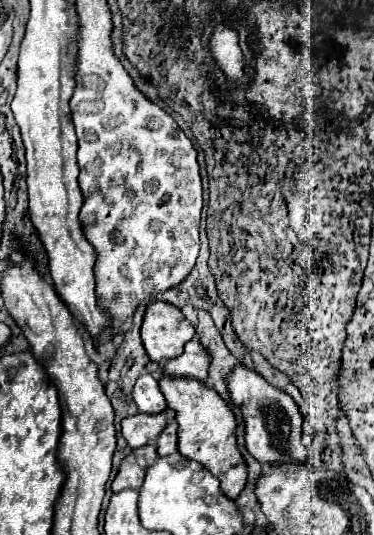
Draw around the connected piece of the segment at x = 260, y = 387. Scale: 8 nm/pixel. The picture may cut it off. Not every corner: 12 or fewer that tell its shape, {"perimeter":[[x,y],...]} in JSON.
{"perimeter":[[238,365],[228,377],[246,449],[268,465],[304,463],[294,399]]}

